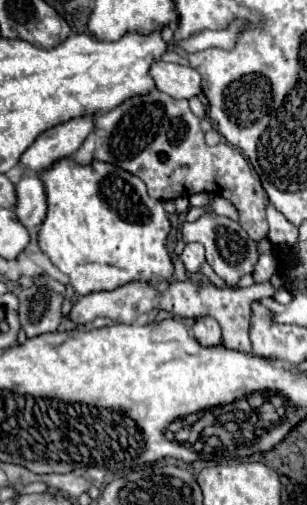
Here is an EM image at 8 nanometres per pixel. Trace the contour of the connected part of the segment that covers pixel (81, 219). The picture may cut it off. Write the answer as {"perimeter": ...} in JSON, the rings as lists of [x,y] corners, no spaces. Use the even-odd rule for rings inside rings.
{"perimeter":[[[64,158],[42,172],[42,182],[48,194],[48,216],[38,244],[52,264],[70,278],[76,294],[116,290],[134,280],[158,286],[174,274],[166,248],[168,212],[162,200],[148,196],[146,184],[138,176],[96,160],[90,166],[80,166]]]}

